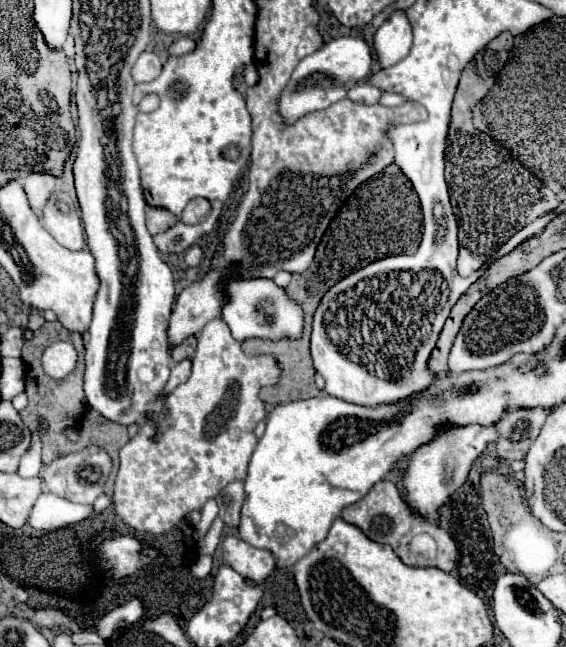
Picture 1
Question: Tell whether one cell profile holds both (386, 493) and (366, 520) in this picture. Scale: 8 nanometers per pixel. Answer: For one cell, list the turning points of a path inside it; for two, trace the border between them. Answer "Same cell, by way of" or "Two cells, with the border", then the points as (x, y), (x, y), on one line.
Same cell, by way of (379, 507)

